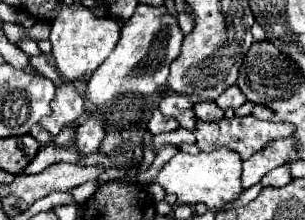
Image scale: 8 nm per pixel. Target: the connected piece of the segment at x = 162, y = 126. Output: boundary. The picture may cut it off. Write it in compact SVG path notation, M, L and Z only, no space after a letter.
M154 111L152 113L152 119L148 121L148 125L146 125L154 135L160 135L160 133L166 133L166 131L176 131L180 125L178 125L178 121L174 119L174 117L166 117L166 115L162 115L160 111Z

